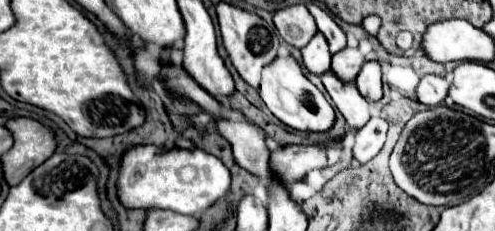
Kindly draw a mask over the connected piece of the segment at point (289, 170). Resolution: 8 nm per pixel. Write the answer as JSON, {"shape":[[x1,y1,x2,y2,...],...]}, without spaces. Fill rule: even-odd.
{"shape":[[285,146,271,152,271,168,277,178,285,182,285,188,291,188,295,178,305,176,313,168,327,166,327,148,325,146]]}

